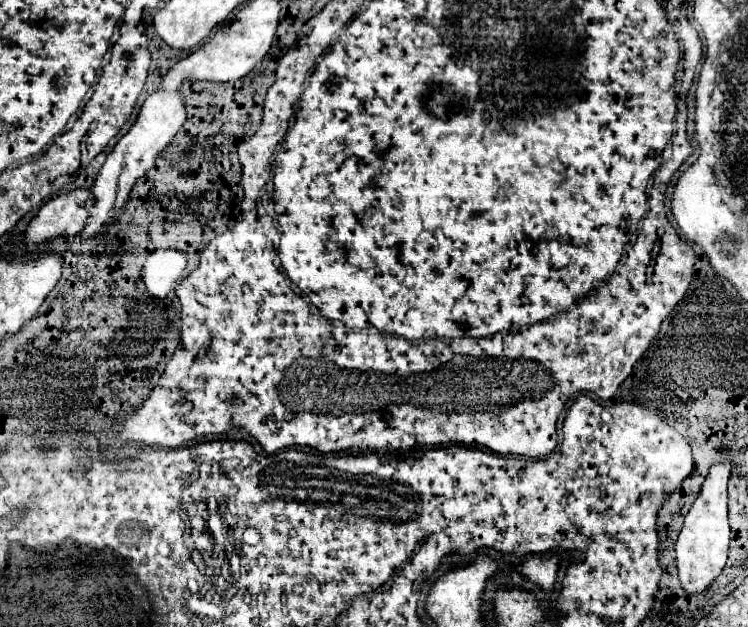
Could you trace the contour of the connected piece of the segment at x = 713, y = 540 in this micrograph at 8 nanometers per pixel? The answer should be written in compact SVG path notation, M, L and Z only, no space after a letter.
M723 458L711 466L709 476L701 486L697 500L693 502L689 514L685 516L685 524L675 544L679 580L681 580L681 588L687 594L705 592L713 584L713 580L723 572L727 562L729 540L731 540L729 522L727 522L727 480L731 468L729 464L731 458Z

